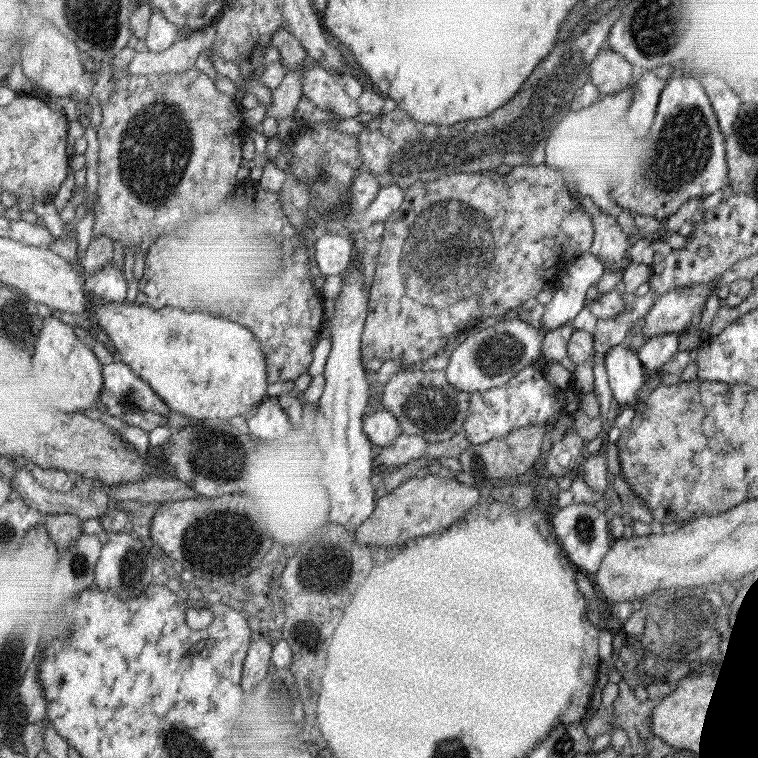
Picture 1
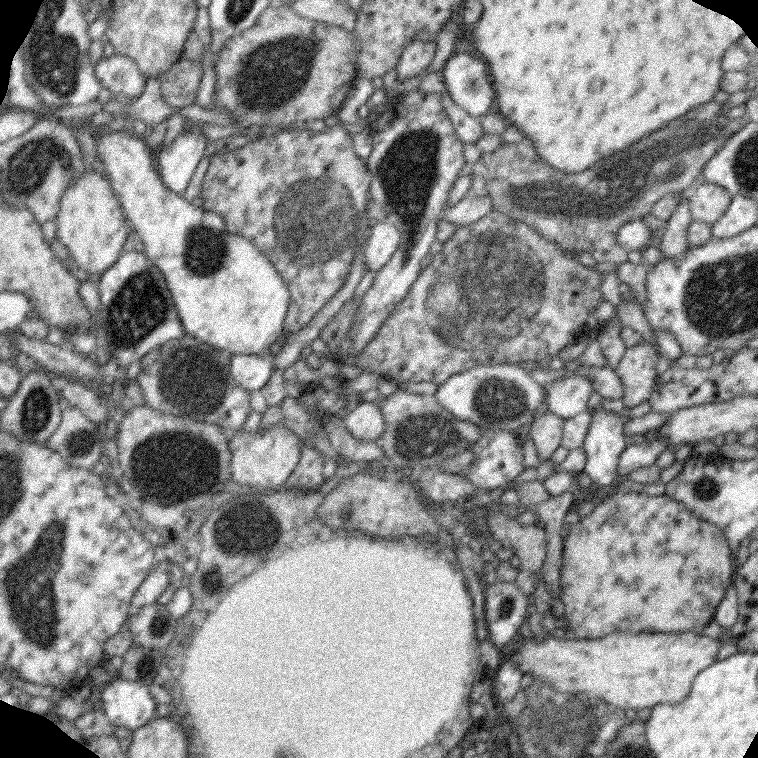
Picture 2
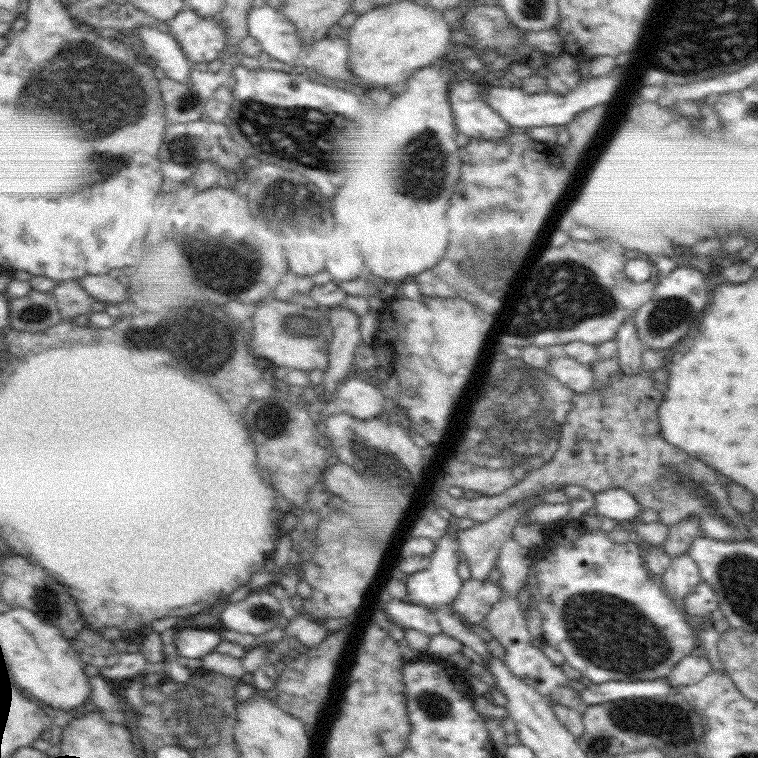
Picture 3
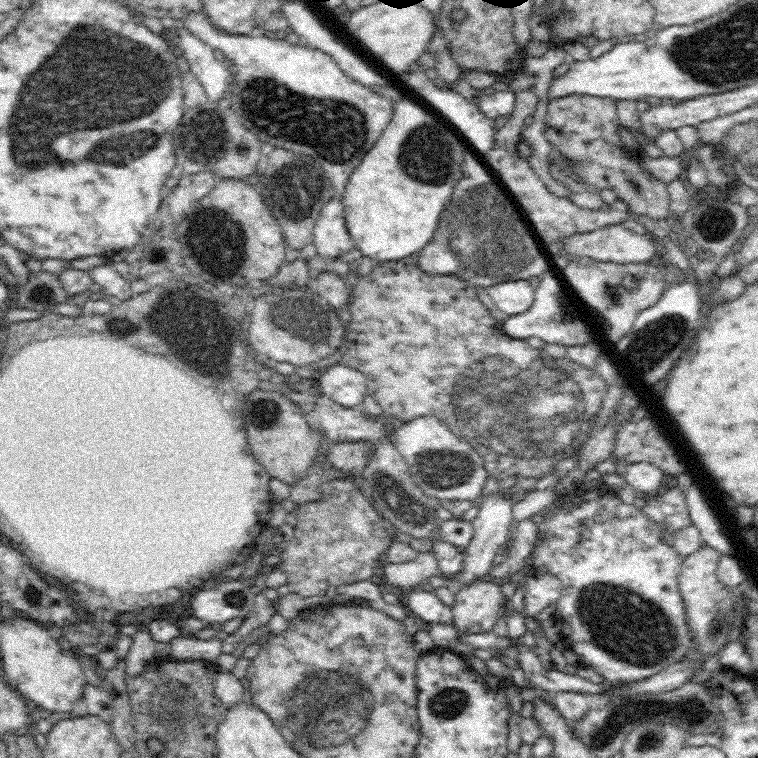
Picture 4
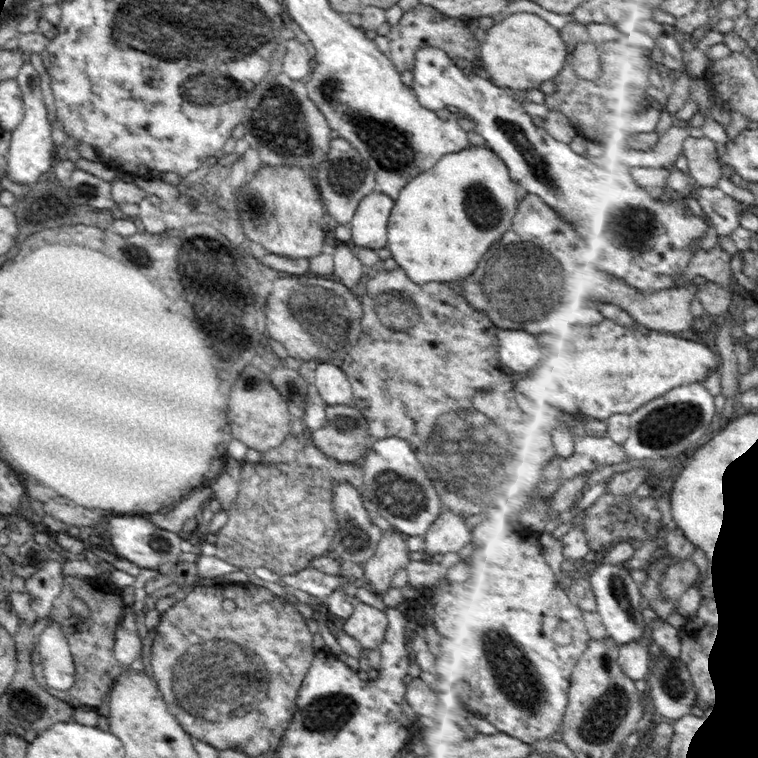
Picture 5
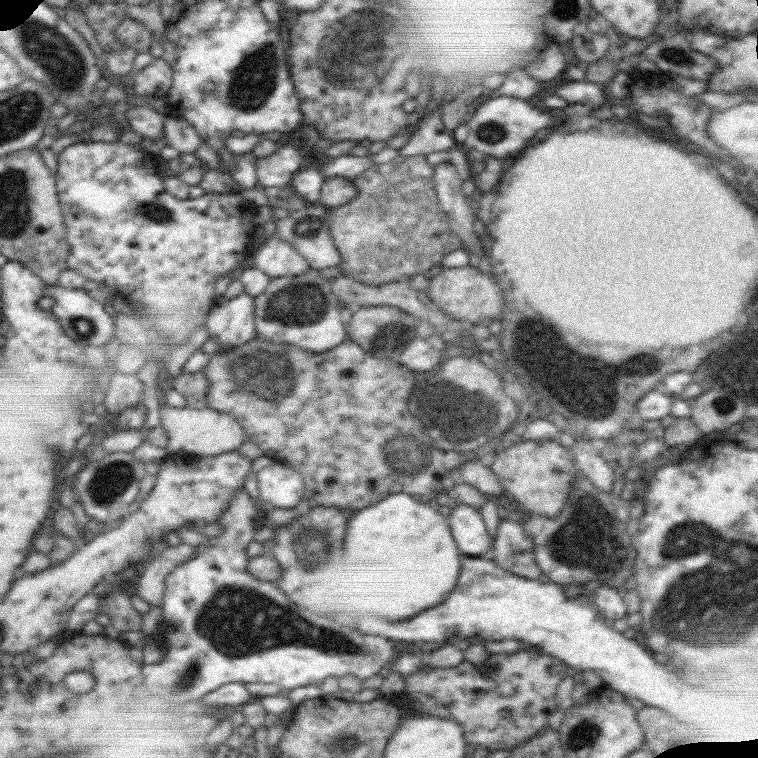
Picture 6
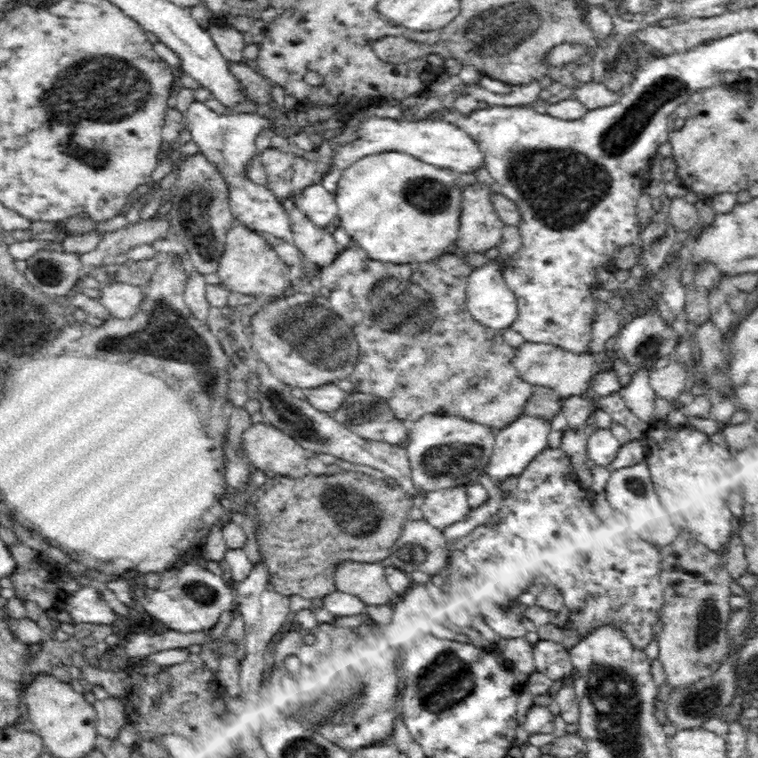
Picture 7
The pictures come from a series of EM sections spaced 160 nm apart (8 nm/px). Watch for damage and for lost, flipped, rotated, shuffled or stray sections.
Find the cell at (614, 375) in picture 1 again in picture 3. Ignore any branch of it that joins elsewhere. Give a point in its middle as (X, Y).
(435, 586)

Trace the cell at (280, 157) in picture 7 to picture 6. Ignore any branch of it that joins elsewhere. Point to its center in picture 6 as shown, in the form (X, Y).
(513, 551)

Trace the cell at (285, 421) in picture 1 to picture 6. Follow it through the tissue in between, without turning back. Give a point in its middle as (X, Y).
(469, 533)

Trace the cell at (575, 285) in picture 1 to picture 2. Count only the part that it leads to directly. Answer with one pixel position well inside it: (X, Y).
(568, 396)

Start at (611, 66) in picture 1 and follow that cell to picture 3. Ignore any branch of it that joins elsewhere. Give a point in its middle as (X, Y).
(683, 574)

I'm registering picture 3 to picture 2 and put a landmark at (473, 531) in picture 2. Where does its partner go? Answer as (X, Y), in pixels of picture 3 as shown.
(314, 543)

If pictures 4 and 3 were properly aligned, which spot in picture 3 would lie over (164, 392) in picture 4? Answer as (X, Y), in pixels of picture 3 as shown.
(173, 402)

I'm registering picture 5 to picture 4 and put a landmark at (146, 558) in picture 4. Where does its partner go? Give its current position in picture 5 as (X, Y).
(95, 482)

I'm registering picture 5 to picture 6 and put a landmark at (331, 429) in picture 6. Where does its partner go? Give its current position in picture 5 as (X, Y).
(444, 369)

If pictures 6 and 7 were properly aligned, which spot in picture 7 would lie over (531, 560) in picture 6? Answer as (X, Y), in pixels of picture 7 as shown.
(263, 173)

